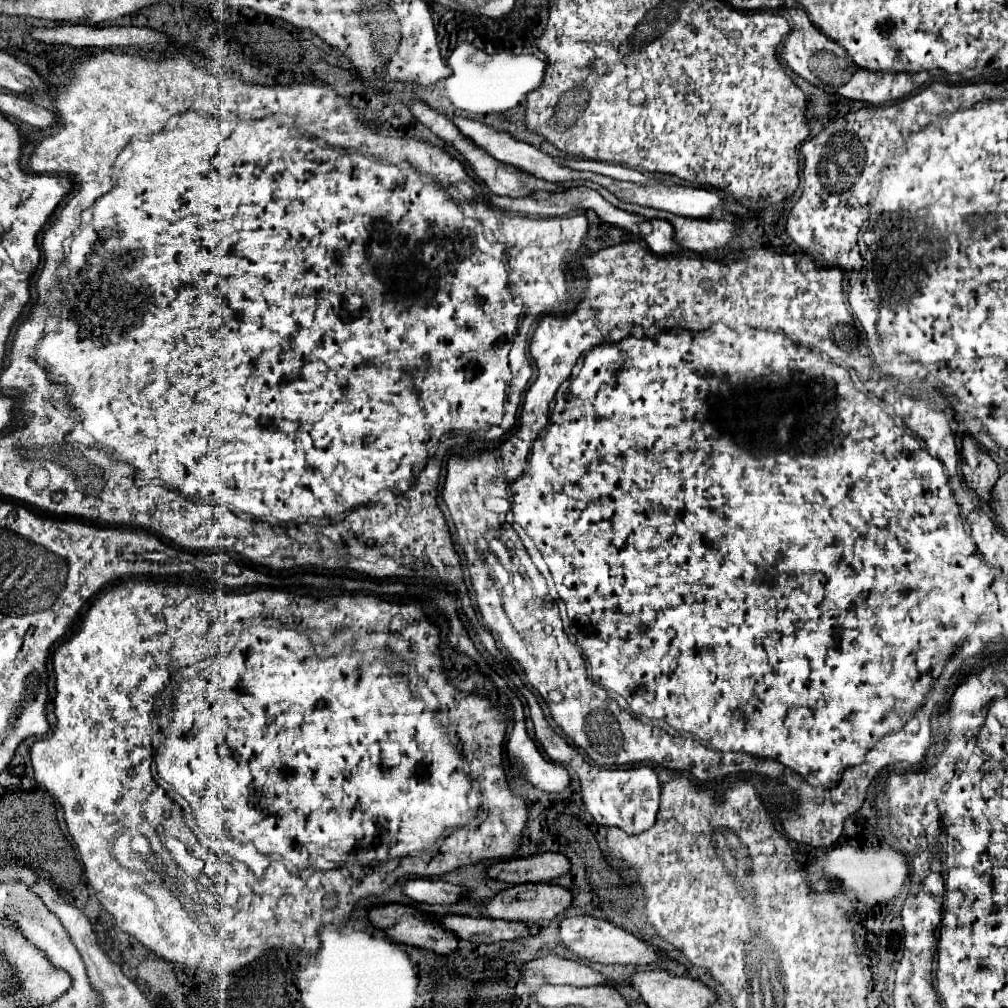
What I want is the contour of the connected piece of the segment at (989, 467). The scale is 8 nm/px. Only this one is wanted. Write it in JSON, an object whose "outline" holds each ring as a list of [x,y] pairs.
{"outline":[[[971,436],[963,438],[961,468],[967,484],[975,490],[975,494],[983,500],[989,500],[989,492],[999,478],[997,462],[983,448],[979,448]]]}

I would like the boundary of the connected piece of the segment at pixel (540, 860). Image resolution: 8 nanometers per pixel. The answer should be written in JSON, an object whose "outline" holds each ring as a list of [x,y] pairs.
{"outline":[[[545,852],[529,858],[511,858],[497,862],[485,870],[487,878],[507,882],[507,884],[523,884],[523,882],[549,882],[569,870],[569,862],[561,854]]]}

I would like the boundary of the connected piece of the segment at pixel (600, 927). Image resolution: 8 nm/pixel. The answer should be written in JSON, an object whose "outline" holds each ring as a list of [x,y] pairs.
{"outline":[[[587,914],[579,916],[567,916],[559,924],[559,938],[573,954],[577,954],[583,960],[599,962],[599,964],[653,964],[657,962],[657,950],[633,934],[609,924],[607,920],[593,918]]]}

